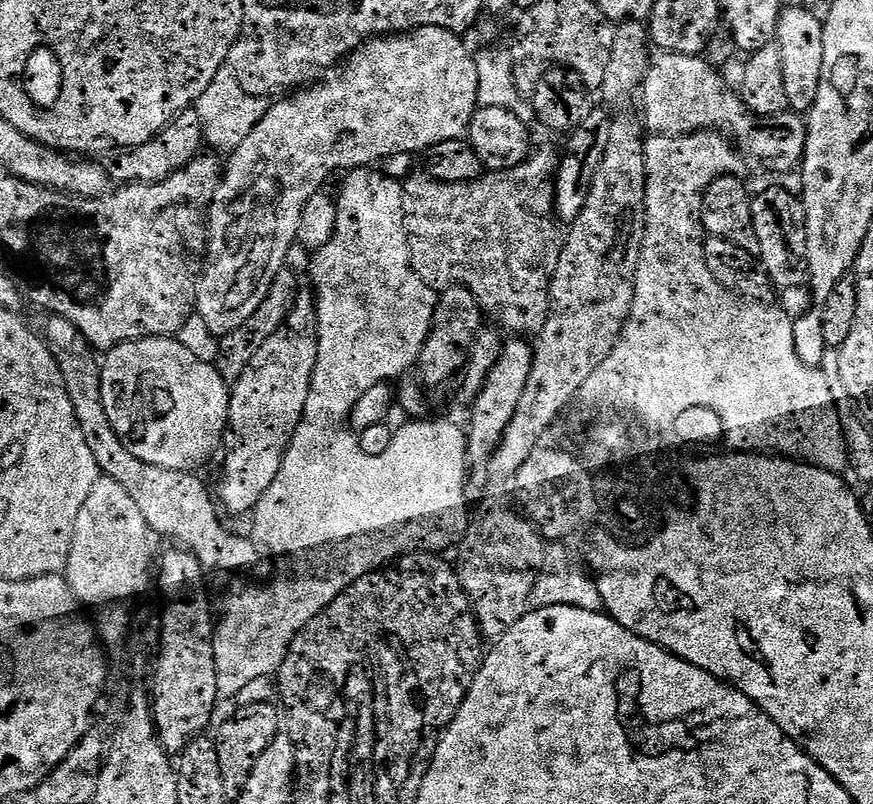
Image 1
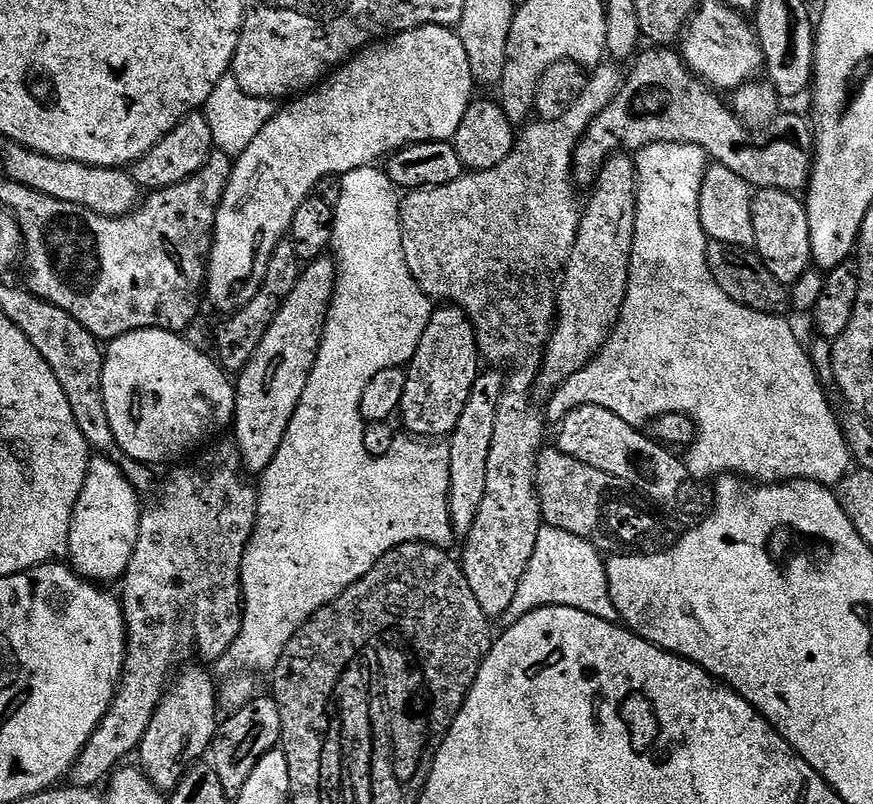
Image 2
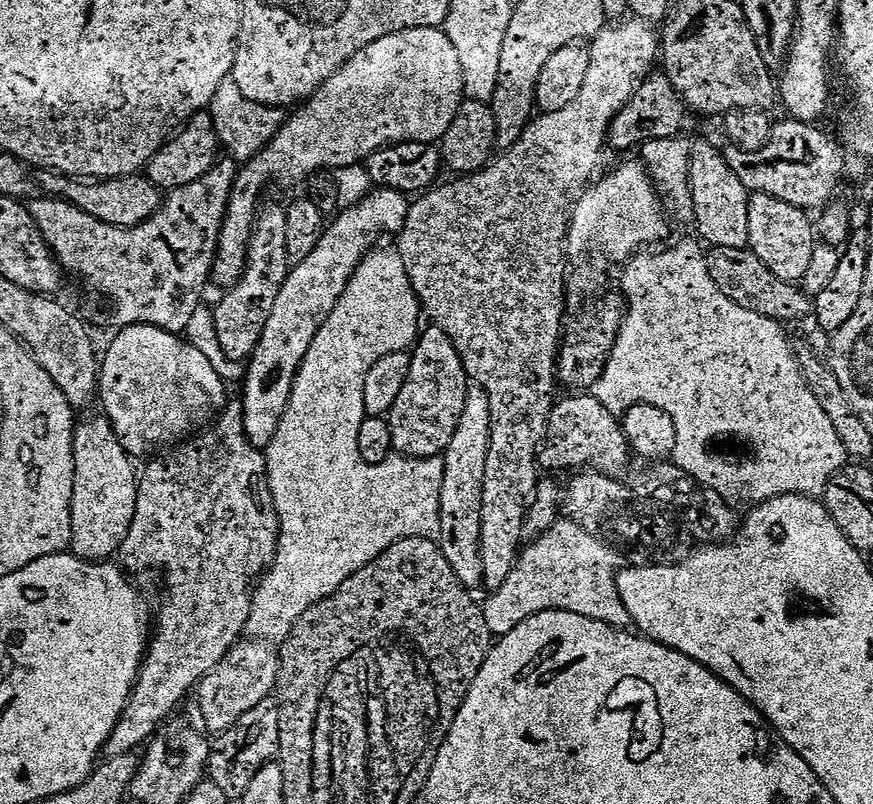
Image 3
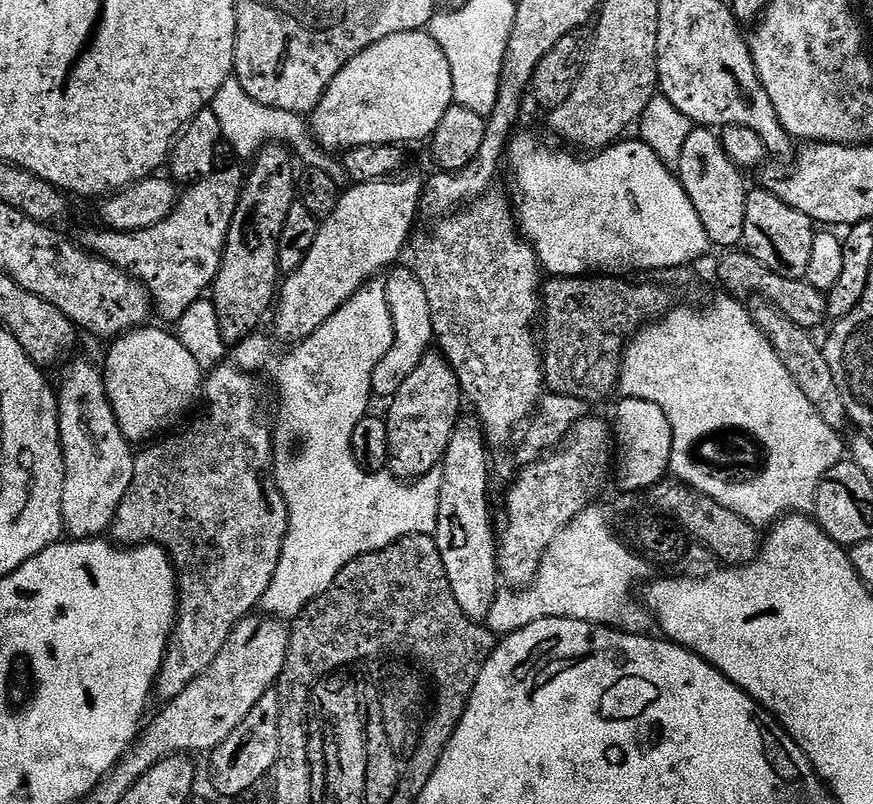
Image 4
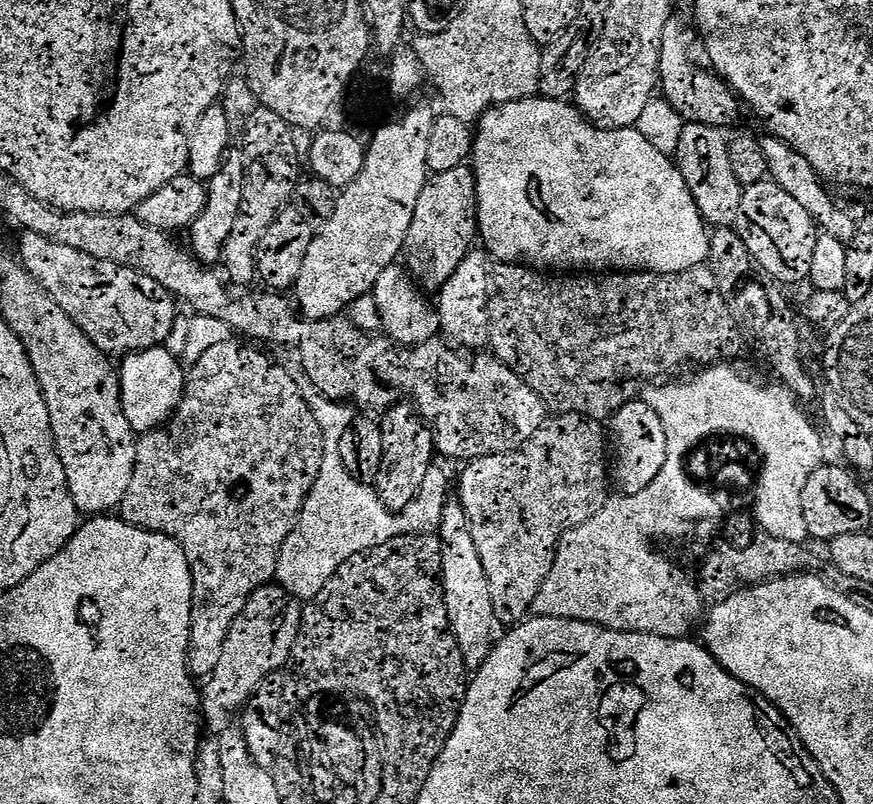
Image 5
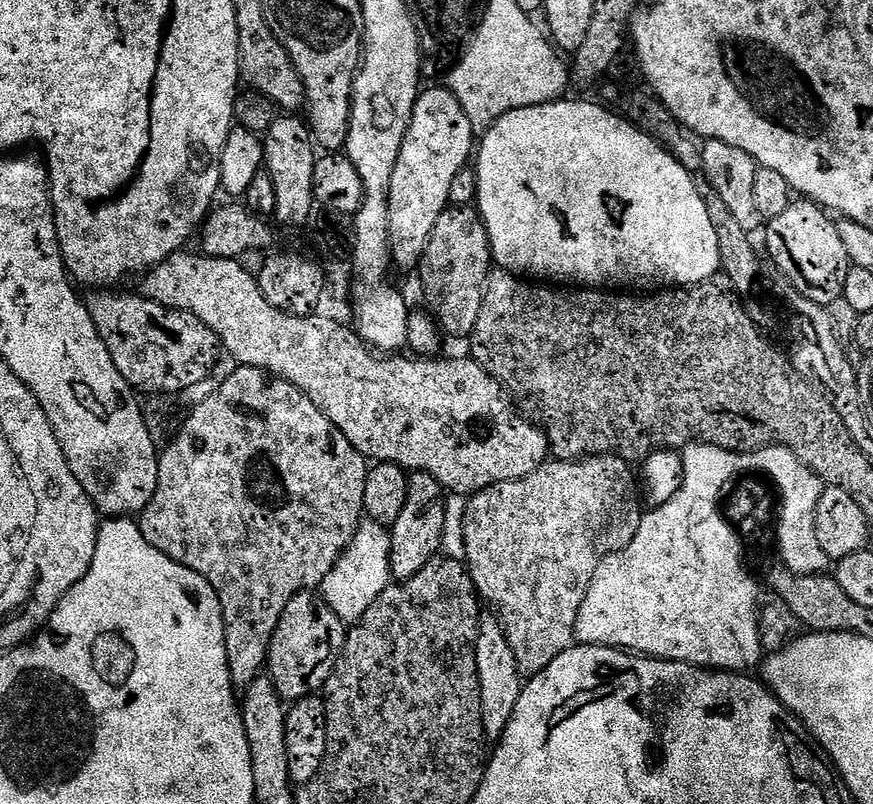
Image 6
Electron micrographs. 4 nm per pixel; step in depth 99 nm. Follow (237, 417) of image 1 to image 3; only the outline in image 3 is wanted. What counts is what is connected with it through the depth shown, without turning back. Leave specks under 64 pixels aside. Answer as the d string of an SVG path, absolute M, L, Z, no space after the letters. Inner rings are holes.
M393 188L373 191L359 204L345 207L344 213L325 227L313 252L289 271L278 294L278 302L274 302L274 310L270 310L266 330L262 330L262 342L258 342L243 373L244 425L248 441L254 447L267 449L274 438L278 422L282 422L282 414L288 409L292 387L310 350L310 342L314 342L318 330L322 330L326 318L330 318L338 298L342 298L364 257L381 243L380 232L398 234L402 231L409 203L405 193L395 192Z

